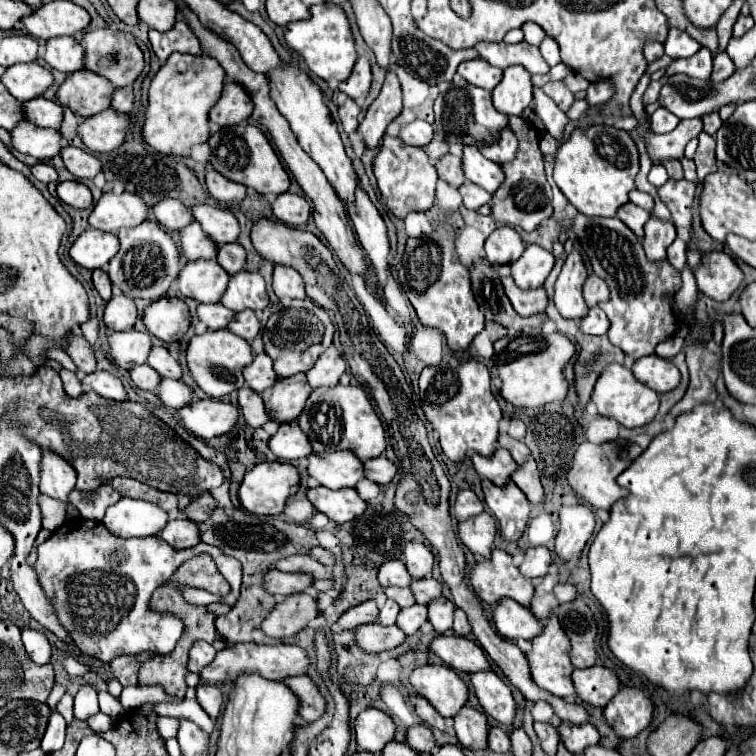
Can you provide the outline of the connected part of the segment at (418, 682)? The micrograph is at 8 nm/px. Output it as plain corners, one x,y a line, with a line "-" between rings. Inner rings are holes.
447,665
415,667
409,681
415,693
425,697
443,717
455,717
467,701
467,685

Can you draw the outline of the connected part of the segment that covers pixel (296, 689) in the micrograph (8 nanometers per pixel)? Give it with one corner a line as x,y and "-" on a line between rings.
297,675
297,677
287,677
285,683
289,689
293,689
293,693
299,699
299,715
309,723
319,719
325,713
325,699
321,697
319,689
315,687
315,683
307,677
307,675

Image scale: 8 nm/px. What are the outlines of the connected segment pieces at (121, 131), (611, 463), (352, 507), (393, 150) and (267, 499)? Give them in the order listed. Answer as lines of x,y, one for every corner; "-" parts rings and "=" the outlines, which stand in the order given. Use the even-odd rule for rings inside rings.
105,109
95,117
87,117
77,127
77,137
95,153
109,153
117,149
127,133
129,117
115,109
=
615,439
611,443
601,443
601,445
593,445
593,443
585,441
575,451
571,469
567,471
567,483
591,507
609,511
615,501
627,497
627,489
621,489
615,483
617,475
621,475
641,453
643,453
643,449
637,443
627,441
627,439
=
327,487
307,489
307,499
313,503
317,511
325,513
335,523
353,521
357,515
365,511
365,501
351,487
337,491
331,491
=
383,137
381,149
375,157
373,171
377,177
377,185
381,191
381,197
385,199
385,205
391,209
391,213
399,219
403,219
411,211
427,211
433,205
435,195
435,183
437,183
437,171
429,163
429,157
419,147
407,147
401,145
397,137
=
259,463
245,473
239,487
241,507
253,515
279,515
285,501
297,493
299,473
289,463

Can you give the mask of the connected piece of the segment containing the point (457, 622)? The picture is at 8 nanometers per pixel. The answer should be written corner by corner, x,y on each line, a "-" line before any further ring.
455,609
453,631
455,631
457,635
469,635
469,631
471,631
471,627
469,627
469,621
467,621
467,615
465,615
461,609

